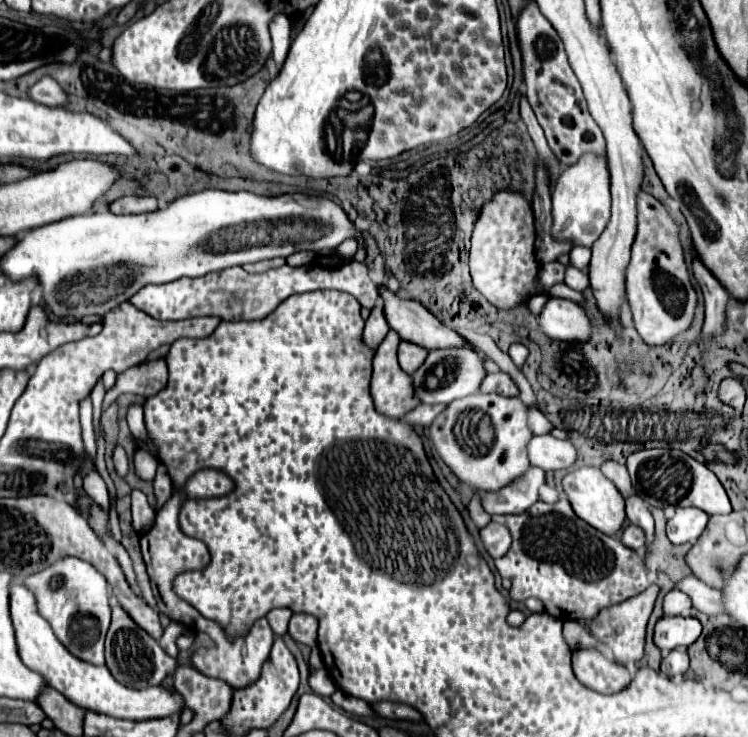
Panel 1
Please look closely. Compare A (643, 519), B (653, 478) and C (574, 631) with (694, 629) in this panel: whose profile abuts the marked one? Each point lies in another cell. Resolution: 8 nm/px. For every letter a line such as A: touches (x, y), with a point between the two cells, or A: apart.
A: apart
B: apart
C: apart

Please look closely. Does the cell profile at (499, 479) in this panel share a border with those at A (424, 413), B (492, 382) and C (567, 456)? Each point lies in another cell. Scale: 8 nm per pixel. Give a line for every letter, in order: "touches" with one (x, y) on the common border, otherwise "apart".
A: touches (437, 416)
B: touches (498, 393)
C: touches (527, 451)

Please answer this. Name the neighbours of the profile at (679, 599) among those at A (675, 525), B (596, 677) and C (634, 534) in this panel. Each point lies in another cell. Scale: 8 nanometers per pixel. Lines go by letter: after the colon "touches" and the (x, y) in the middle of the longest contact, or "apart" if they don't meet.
A: apart
B: apart
C: apart

